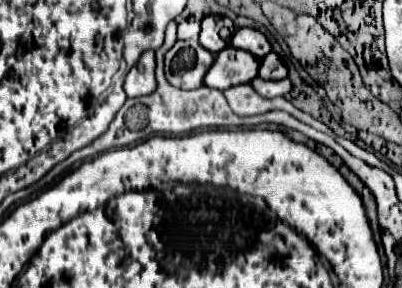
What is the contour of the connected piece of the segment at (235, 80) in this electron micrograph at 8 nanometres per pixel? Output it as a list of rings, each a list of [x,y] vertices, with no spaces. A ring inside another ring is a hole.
[[[229,45],[215,55],[215,61],[205,75],[205,85],[225,91],[233,85],[249,83],[257,77],[257,67],[255,55]]]

